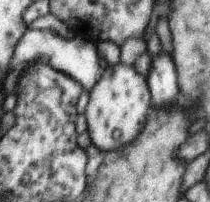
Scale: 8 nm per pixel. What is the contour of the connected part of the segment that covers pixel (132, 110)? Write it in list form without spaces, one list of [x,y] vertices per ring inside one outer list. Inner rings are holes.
[[[117,61],[107,65],[97,77],[96,83],[88,90],[84,100],[83,113],[86,118],[86,131],[90,142],[99,150],[119,150],[141,130],[143,116],[149,108],[149,90],[145,76],[137,74],[133,65]]]

